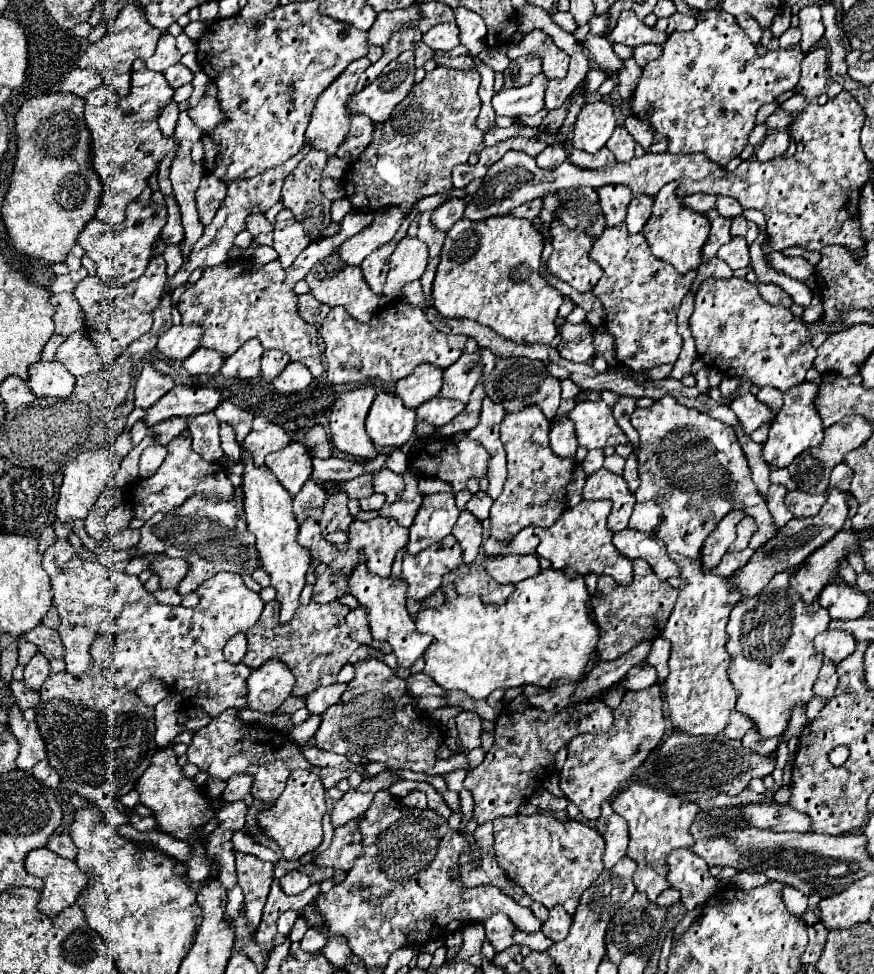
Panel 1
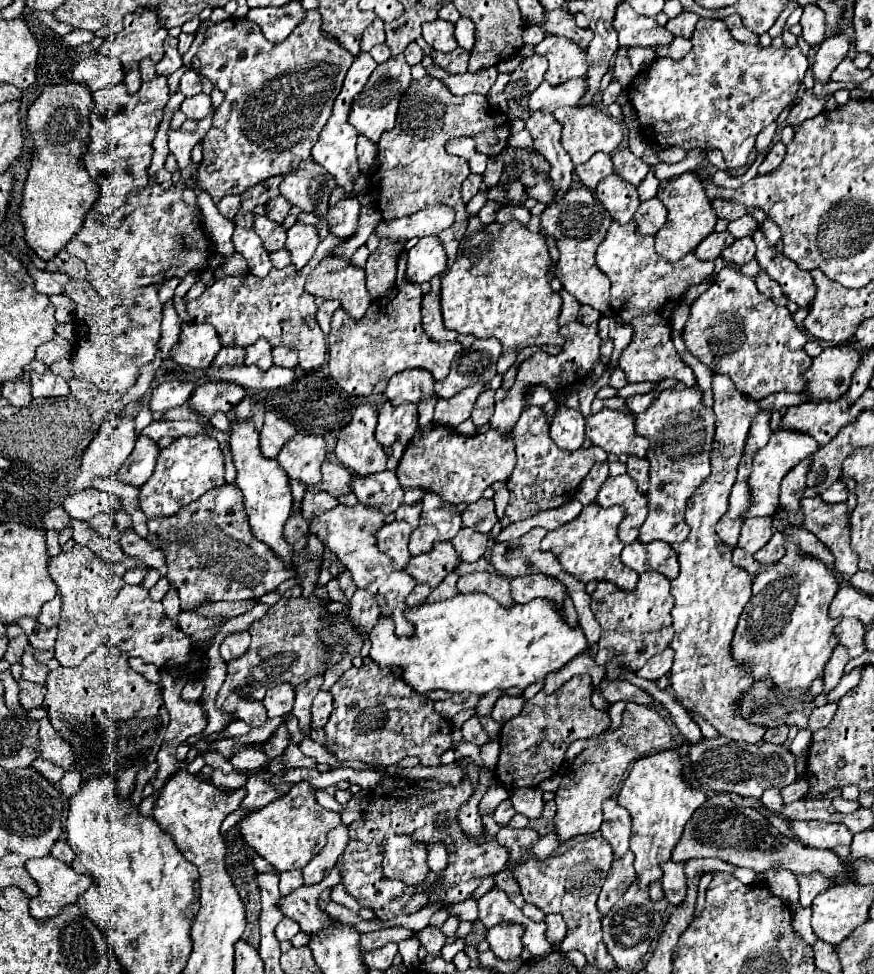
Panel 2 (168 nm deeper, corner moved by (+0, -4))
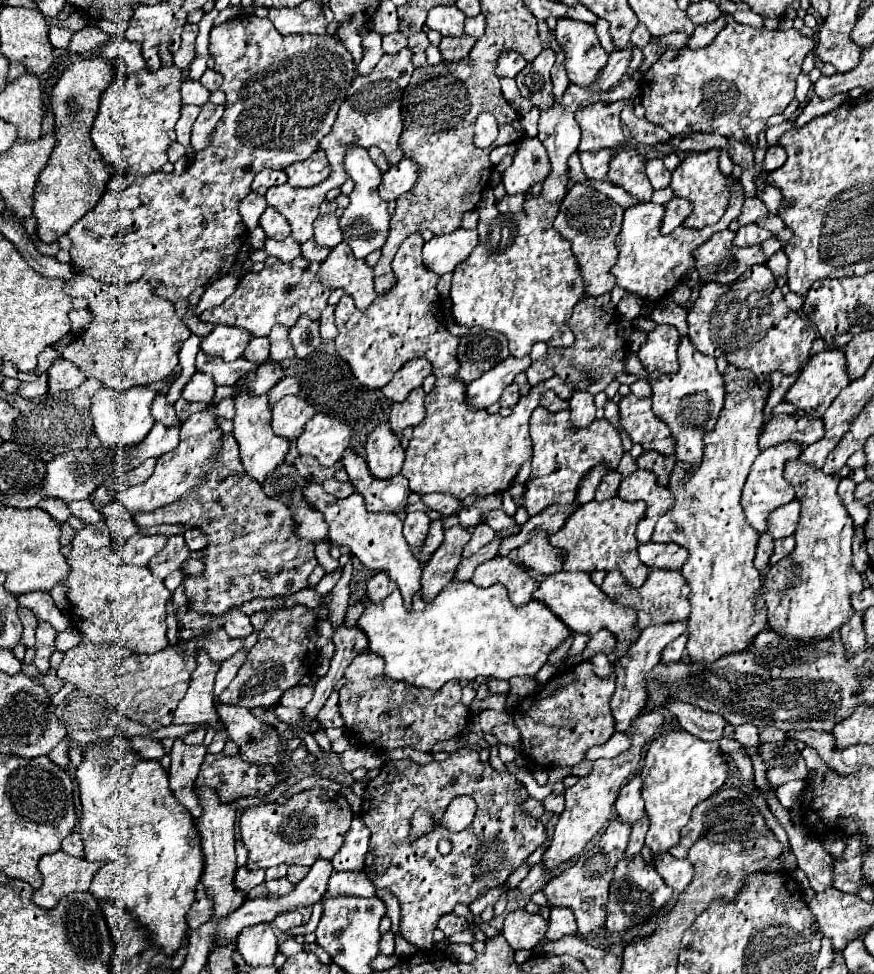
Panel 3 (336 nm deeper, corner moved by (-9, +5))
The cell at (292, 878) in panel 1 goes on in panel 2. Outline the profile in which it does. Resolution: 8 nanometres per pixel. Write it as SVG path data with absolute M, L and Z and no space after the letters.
M290 870L290 872L284 872L280 874L280 894L290 894L292 890L300 888L304 884L302 880L302 872L300 870Z

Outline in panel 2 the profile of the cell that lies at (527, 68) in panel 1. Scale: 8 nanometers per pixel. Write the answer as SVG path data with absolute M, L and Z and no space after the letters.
M532 56L520 62L520 66L510 74L510 80L506 84L506 98L508 98L508 116L512 120L522 118L528 120L532 112L528 112L528 96L542 84L546 72L546 60L544 56Z

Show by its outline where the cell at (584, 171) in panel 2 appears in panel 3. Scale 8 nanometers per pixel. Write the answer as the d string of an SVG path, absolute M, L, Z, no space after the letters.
M601 149L595 153L579 153L585 175L589 179L605 179L613 153L615 153L613 149Z

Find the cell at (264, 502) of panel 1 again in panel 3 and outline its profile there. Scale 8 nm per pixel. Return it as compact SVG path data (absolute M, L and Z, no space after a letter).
M241 391L235 397L235 417L233 417L233 437L239 443L241 449L241 463L245 467L247 477L255 479L257 483L263 483L269 473L273 473L289 453L289 441L281 439L271 429L271 409L267 405L267 395L253 397L247 391Z

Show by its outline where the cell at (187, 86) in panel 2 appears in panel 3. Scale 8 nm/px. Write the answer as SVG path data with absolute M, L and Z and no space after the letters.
M207 69L199 81L201 81L209 91L215 91L215 89L221 87L221 75L219 75L217 71L213 71L213 69Z

